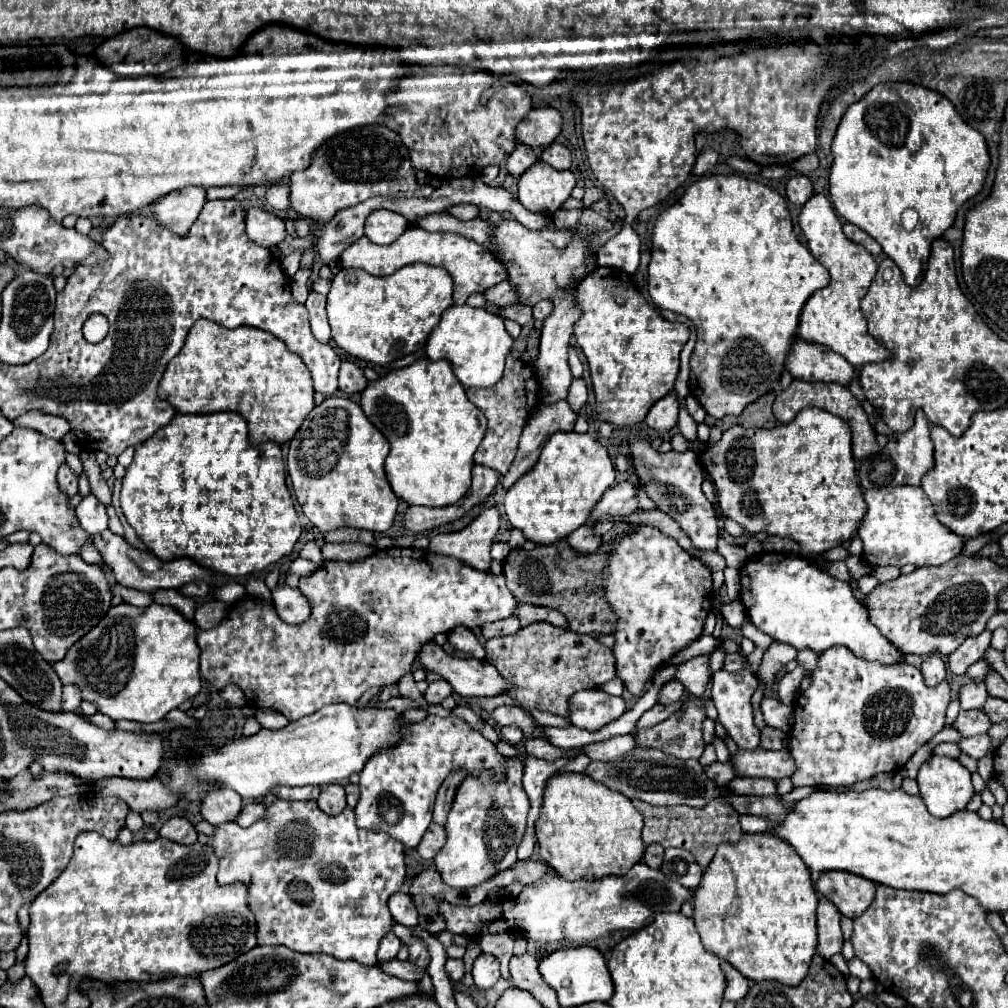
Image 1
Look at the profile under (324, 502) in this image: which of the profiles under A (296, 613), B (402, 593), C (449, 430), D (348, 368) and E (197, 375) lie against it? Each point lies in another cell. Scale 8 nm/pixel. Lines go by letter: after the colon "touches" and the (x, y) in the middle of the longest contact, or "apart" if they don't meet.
A: apart
B: apart
C: touches (389, 448)
D: touches (345, 395)
E: touches (302, 422)

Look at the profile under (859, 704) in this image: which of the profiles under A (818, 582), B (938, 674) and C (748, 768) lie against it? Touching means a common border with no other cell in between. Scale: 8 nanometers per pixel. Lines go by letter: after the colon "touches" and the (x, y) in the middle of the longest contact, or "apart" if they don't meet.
A: touches (858, 656)
B: touches (925, 681)
C: touches (793, 760)

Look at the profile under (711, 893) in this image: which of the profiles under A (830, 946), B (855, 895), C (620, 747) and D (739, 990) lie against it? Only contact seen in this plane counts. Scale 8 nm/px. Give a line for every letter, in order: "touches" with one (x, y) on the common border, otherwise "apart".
A: touches (816, 926)
B: touches (814, 888)
C: apart
D: touches (737, 969)

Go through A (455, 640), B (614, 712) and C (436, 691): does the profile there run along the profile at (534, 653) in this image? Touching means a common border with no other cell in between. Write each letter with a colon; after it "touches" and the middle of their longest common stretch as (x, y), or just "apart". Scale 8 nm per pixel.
A: touches (484, 649)
B: touches (574, 693)
C: apart

